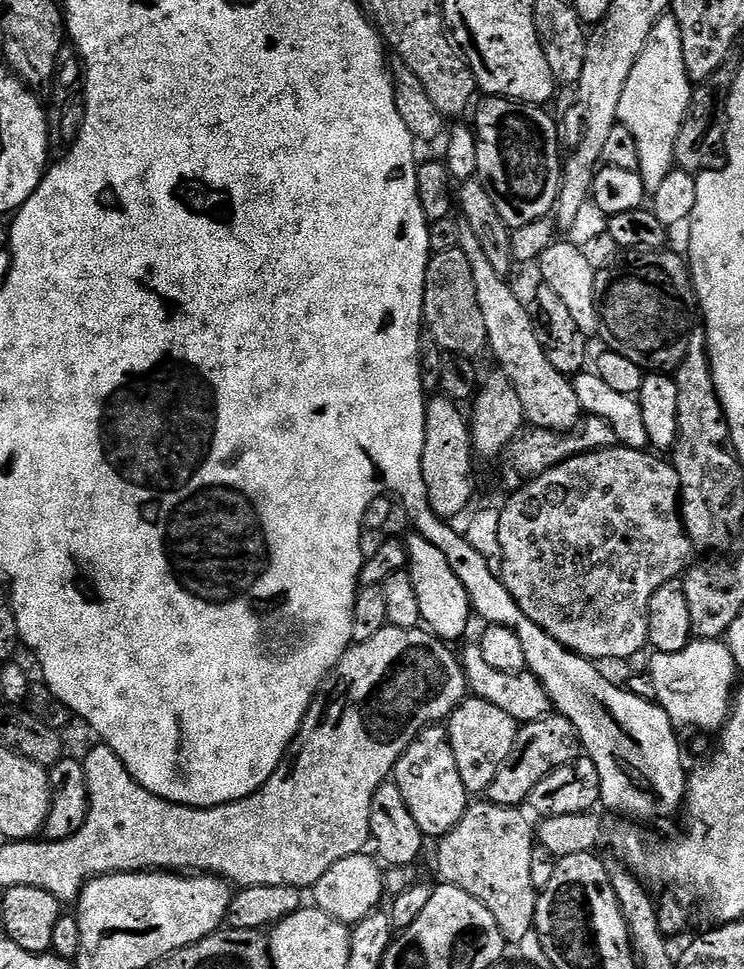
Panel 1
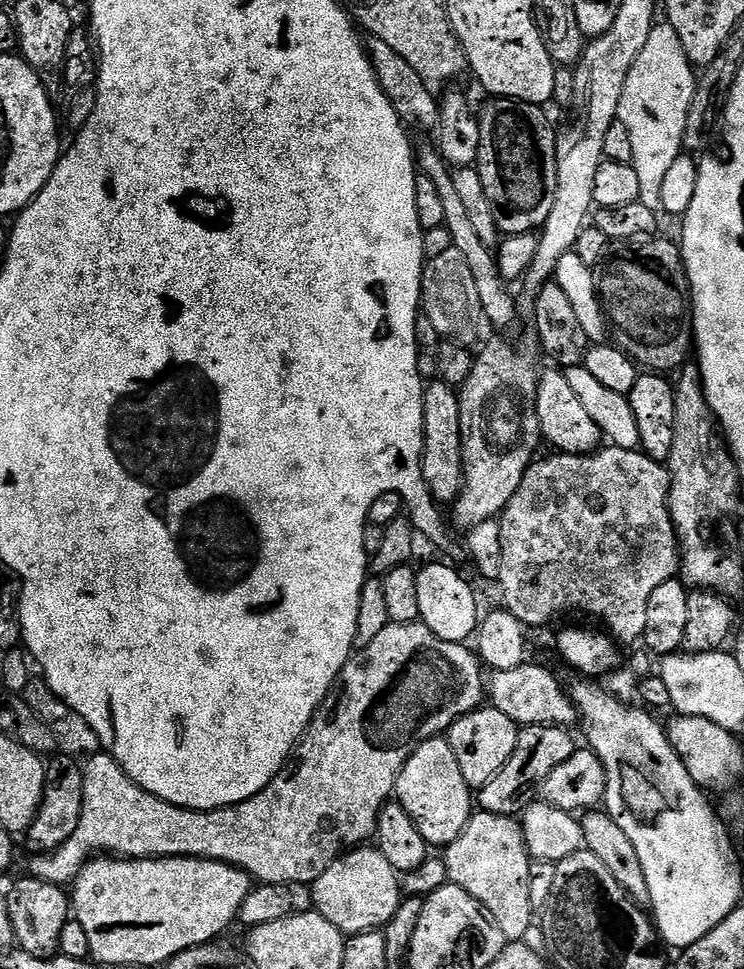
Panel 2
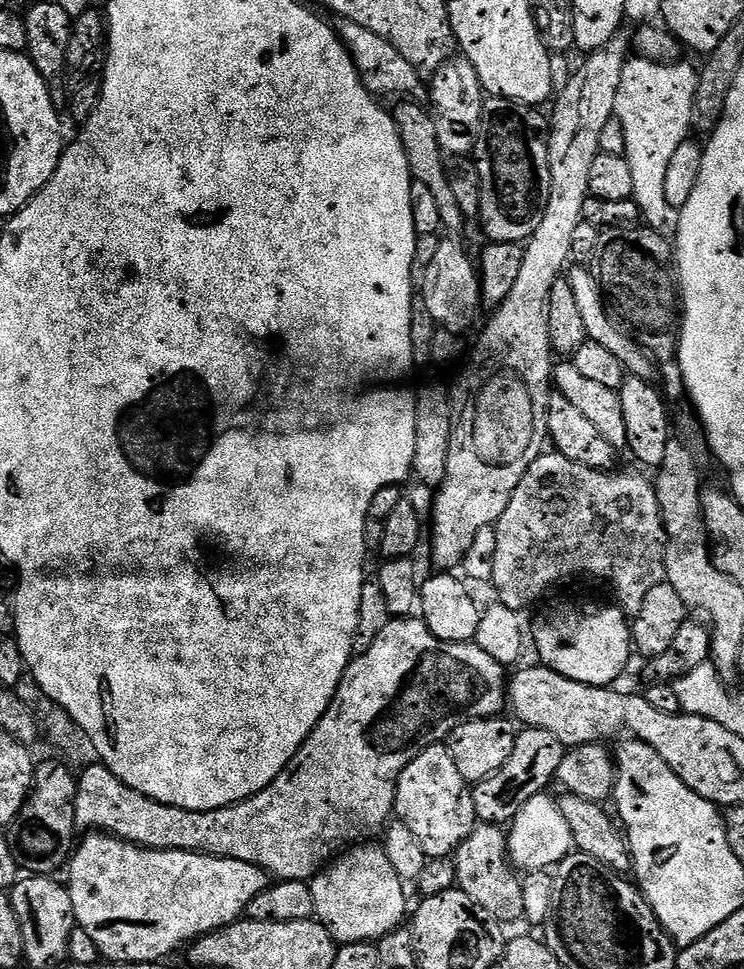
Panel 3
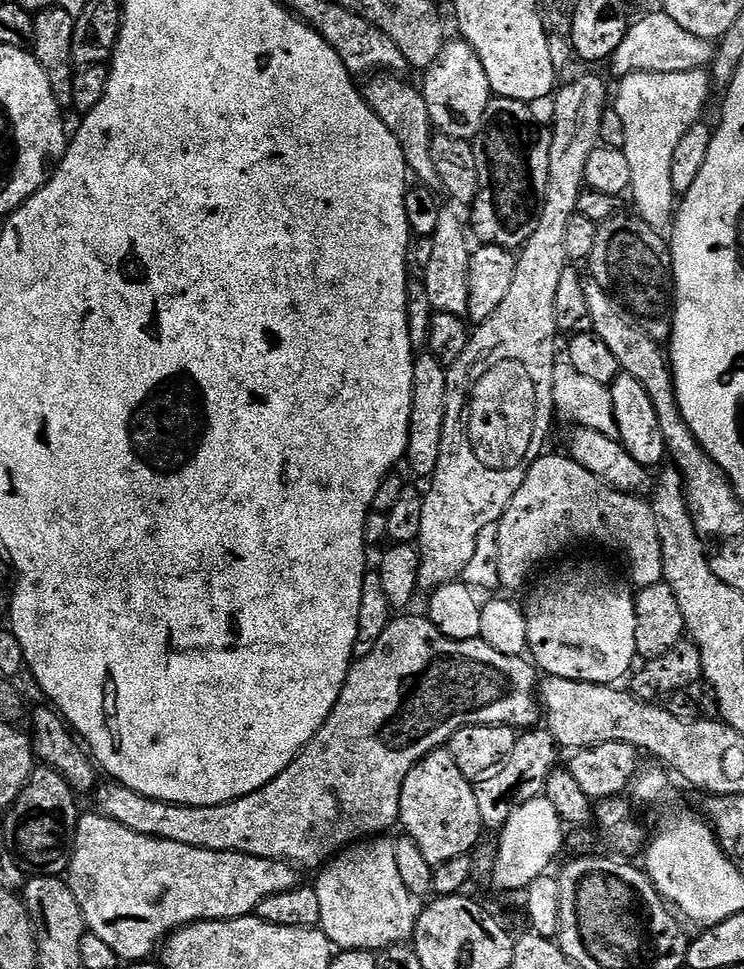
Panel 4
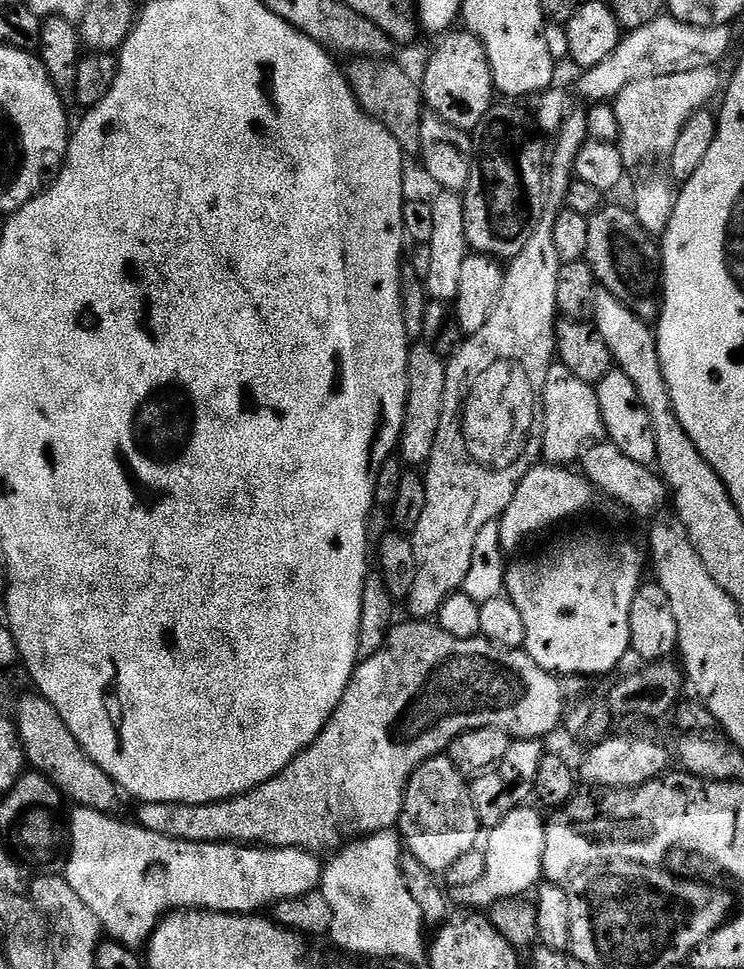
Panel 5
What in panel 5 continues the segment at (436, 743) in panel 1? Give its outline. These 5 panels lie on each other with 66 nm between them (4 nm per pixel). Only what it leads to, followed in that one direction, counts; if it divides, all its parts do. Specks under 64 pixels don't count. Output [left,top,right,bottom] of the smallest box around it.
[398,754,482,874]

